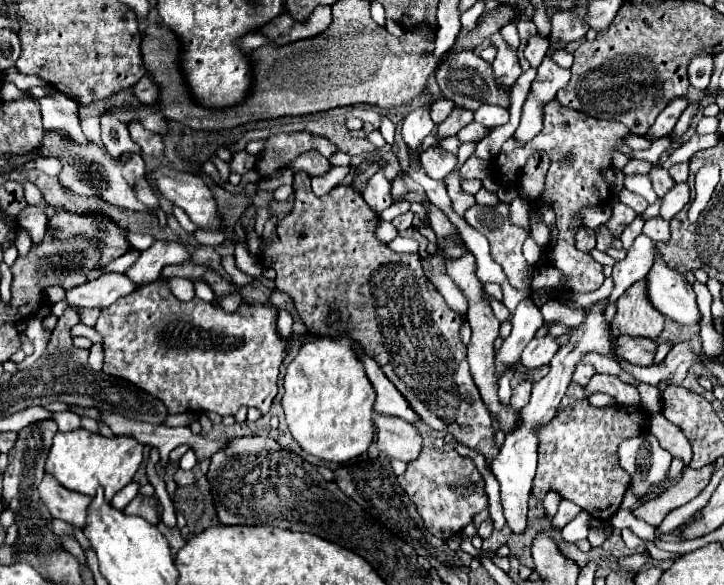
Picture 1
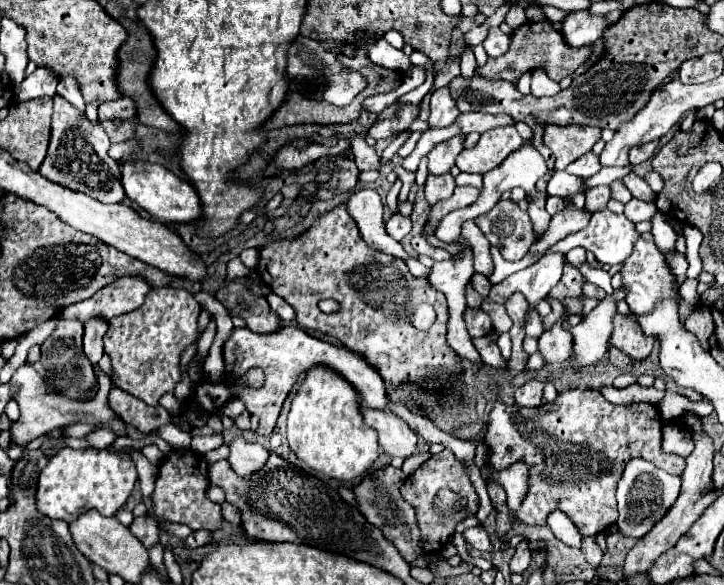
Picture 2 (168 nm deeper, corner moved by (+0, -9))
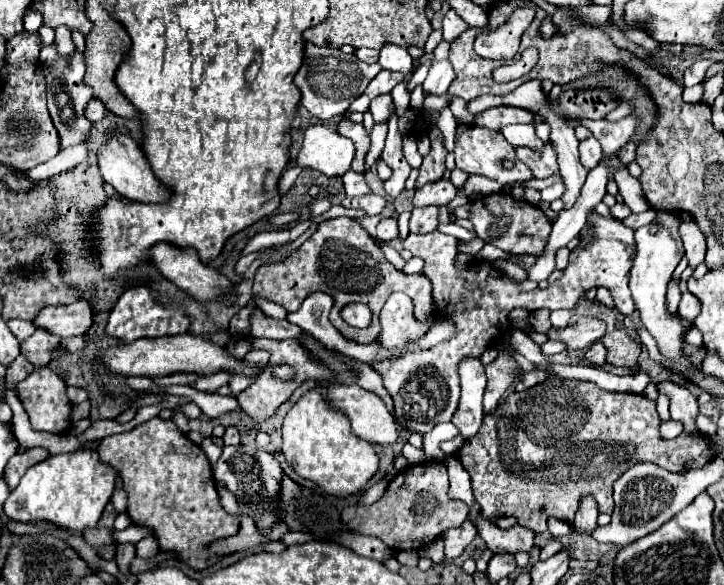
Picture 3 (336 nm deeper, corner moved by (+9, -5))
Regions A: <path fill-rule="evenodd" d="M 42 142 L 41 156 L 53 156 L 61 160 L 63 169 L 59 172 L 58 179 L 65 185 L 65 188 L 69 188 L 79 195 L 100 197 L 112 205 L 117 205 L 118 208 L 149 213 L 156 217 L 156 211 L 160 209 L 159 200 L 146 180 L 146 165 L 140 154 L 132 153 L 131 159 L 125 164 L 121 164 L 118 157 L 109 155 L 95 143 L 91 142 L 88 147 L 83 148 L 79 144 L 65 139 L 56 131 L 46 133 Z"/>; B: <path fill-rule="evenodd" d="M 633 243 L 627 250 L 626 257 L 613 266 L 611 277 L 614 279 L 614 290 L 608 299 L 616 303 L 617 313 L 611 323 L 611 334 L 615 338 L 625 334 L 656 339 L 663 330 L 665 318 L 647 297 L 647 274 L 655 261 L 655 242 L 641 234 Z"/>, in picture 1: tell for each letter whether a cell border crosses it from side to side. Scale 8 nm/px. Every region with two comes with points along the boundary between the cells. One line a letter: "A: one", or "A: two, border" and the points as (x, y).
A: one
B: two, border (646, 278), (644, 277), (634, 282), (615, 302)

